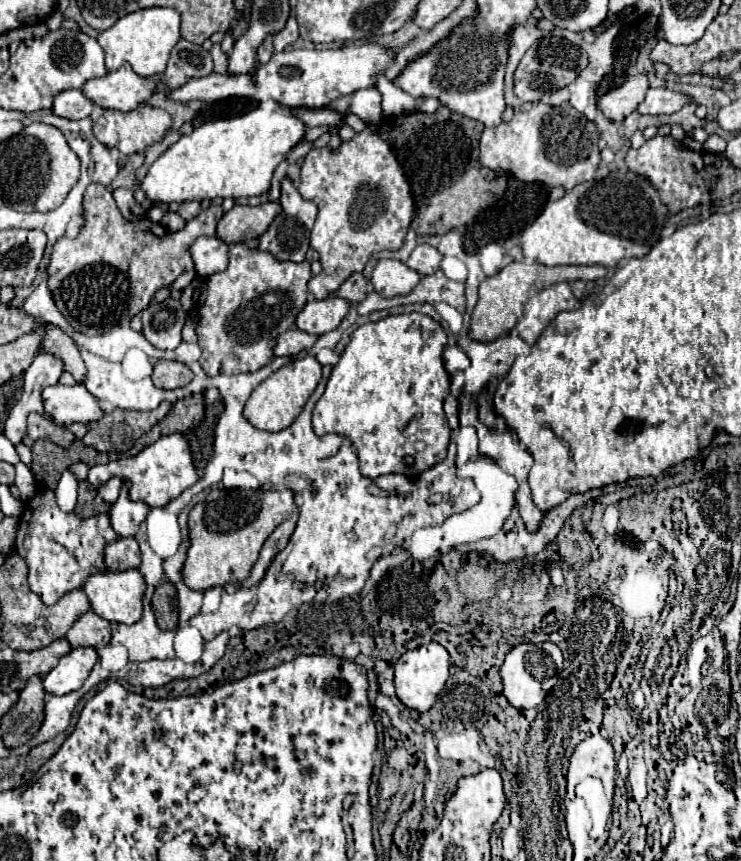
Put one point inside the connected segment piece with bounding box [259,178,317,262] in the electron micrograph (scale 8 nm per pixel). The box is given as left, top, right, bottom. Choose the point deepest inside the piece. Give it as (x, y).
(287, 239)

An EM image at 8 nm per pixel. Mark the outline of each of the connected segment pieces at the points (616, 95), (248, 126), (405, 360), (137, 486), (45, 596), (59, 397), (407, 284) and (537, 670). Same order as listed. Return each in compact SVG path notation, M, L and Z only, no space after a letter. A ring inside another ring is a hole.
M645 74L629 76L623 82L623 86L619 86L615 90L609 90L607 94L603 94L597 100L597 110L601 110L607 120L621 122L633 110L637 110L637 106L645 98L647 88L649 88L649 82L647 82L647 76Z
M255 108L243 116L227 120L211 120L193 130L193 134L181 136L163 156L159 156L149 168L141 190L155 204L169 202L189 202L189 200L213 200L213 198L239 198L239 196L259 196L269 190L271 176L275 168L287 158L287 154L305 138L307 126L297 118L291 108L279 108L277 112L265 112Z
M413 312L387 316L355 330L339 364L333 366L325 394L313 410L313 430L317 436L335 432L347 436L357 448L361 474L377 478L381 474L423 472L447 456L449 426L443 412L443 400L449 394L449 374L443 366L443 350L447 344L445 330L431 316ZM405 458L413 458L413 466L405 466Z
M169 434L159 438L155 444L147 446L141 454L137 454L135 458L125 458L125 460L117 460L111 466L107 464L97 464L89 468L89 476L87 482L93 490L99 490L109 478L127 478L131 482L131 490L129 490L129 498L131 500L143 500L145 504L149 504L151 508L155 506L165 506L171 500L175 500L183 490L187 490L189 486L193 486L197 482L197 468L193 464L193 456L189 450L189 444L185 440L183 434Z
M39 490L25 502L23 516L19 518L19 530L15 540L15 552L23 556L29 568L29 588L41 598L43 604L55 604L61 596L75 588L83 588L83 582L97 572L105 572L103 548L119 536L111 530L109 514L93 518L79 518L77 514L61 512L53 490Z
M83 384L49 386L43 390L43 404L47 414L51 414L51 418L61 426L69 426L73 422L89 424L103 418L97 398Z
M379 260L371 276L373 288L387 298L409 294L419 284L419 280L421 276L399 260Z
M543 642L543 644L519 644L515 646L503 666L501 666L501 678L503 678L503 694L509 700L511 706L515 708L535 708L539 706L547 692L555 686L557 682L557 674L563 670L563 654L559 650L559 646L555 646L553 642Z

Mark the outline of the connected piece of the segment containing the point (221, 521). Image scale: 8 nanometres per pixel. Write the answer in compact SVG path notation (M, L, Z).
M213 490L213 498L195 504L189 512L191 548L187 550L183 566L185 584L203 592L213 586L227 586L231 578L233 582L243 582L257 562L269 534L295 510L297 504L293 490Z

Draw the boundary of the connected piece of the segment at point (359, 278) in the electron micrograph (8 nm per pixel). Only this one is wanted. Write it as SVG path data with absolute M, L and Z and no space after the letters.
M353 274L353 276L349 276L349 278L341 284L339 292L335 292L335 296L343 298L343 300L347 300L347 302L351 302L351 304L363 302L363 298L367 296L367 278L365 278L363 274Z

